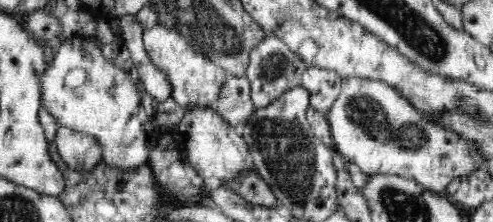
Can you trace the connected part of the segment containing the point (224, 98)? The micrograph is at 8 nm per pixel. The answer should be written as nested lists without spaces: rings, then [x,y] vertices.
[[[246,75],[230,76],[222,84],[216,110],[229,124],[237,127],[256,109],[251,100],[251,83]]]

